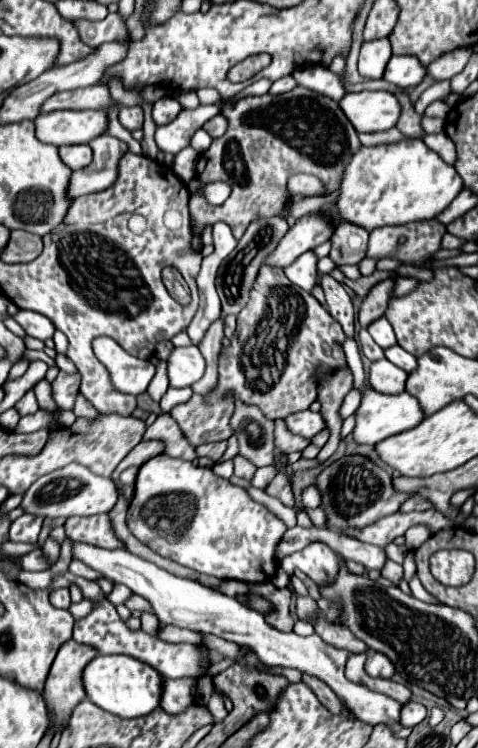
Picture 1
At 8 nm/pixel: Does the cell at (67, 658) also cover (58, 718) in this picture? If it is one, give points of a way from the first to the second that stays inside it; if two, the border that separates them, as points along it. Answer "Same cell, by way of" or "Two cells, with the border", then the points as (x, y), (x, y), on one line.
Same cell, by way of (60, 688)

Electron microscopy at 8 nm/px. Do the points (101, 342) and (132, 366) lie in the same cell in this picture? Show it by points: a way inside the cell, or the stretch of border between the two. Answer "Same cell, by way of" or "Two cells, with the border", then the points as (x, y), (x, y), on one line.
Same cell, by way of (115, 360)

